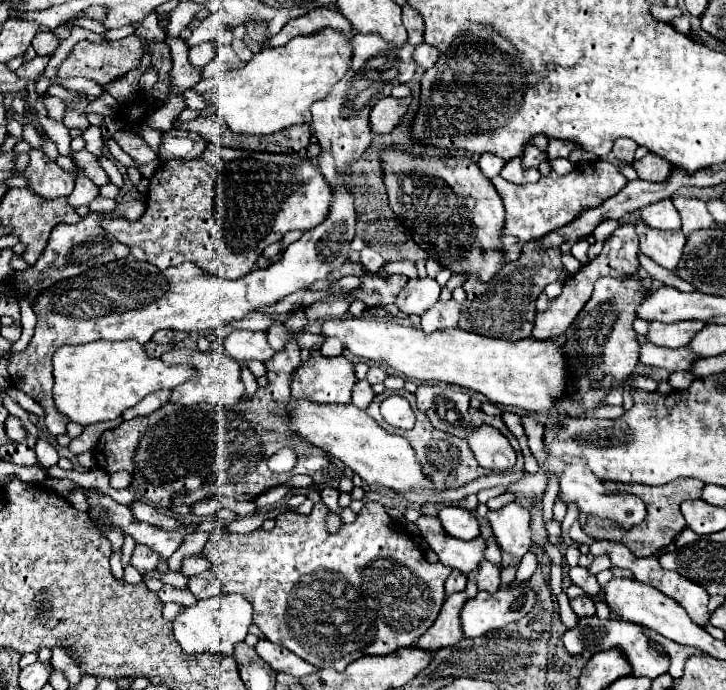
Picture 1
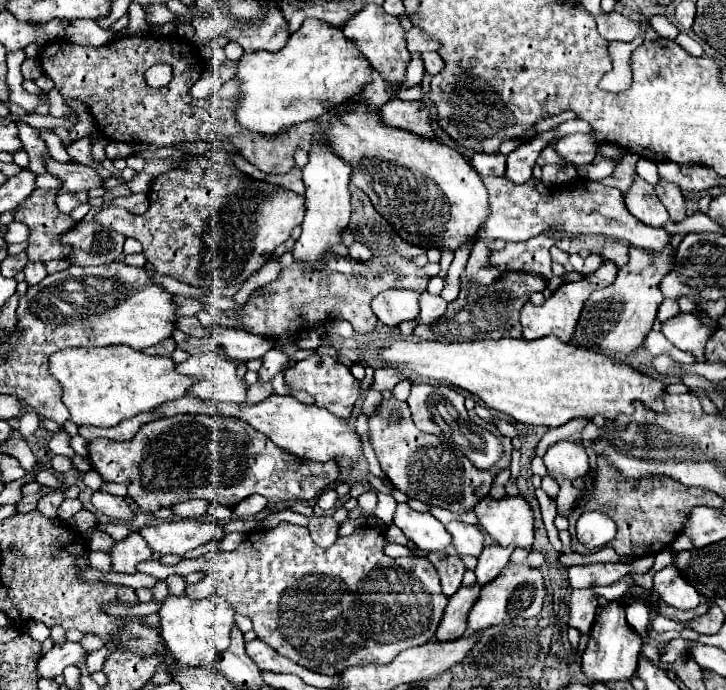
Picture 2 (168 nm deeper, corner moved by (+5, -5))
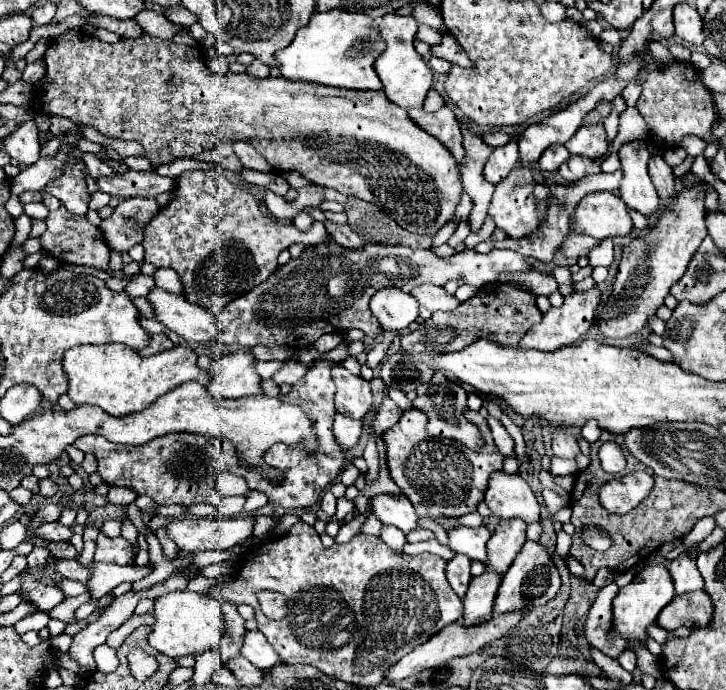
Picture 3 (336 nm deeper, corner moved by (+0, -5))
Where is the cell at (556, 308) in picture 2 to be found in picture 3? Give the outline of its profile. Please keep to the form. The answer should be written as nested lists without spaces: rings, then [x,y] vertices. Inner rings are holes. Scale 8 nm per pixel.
[[[593,286],[591,290],[585,290],[585,292],[573,292],[573,294],[565,296],[563,306],[559,306],[559,308],[551,306],[543,314],[543,320],[529,328],[525,338],[519,342],[519,348],[537,348],[537,350],[549,352],[549,350],[557,350],[561,346],[575,344],[591,328],[591,322],[593,322],[599,300],[601,300],[601,290],[597,286]]]

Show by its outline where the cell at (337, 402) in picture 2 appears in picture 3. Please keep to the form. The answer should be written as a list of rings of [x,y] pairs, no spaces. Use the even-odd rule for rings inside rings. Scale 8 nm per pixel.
[[[335,364],[331,368],[331,376],[337,386],[337,392],[335,392],[337,412],[361,420],[373,404],[371,384],[361,376],[355,376],[349,370],[345,370],[341,364]]]

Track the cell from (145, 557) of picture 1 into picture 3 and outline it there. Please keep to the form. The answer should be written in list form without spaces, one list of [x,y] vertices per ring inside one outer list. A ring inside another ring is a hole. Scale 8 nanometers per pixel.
[[[99,534],[97,550],[95,550],[95,562],[127,566],[127,564],[135,562],[135,552],[133,552],[133,546],[123,536],[109,538],[105,534]]]

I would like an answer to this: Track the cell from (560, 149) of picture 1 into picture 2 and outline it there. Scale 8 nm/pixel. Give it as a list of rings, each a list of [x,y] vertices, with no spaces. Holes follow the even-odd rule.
[[[572,134],[572,136],[562,136],[556,140],[554,144],[556,152],[576,164],[576,166],[584,166],[584,164],[590,164],[598,152],[598,144],[592,142],[592,136],[588,134]]]

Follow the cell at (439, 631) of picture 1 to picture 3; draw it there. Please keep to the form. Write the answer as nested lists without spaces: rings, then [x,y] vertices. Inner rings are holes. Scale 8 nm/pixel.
[[[485,570],[481,576],[471,578],[469,590],[463,598],[463,618],[459,620],[461,626],[477,626],[493,616],[493,598],[497,592],[497,586],[501,582],[499,574],[493,574],[491,570]]]

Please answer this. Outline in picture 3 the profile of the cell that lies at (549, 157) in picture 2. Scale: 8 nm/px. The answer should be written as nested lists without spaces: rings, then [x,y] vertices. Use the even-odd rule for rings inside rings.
[[[551,146],[539,158],[539,164],[541,164],[543,172],[551,172],[551,170],[559,170],[559,166],[567,160],[569,160],[569,150],[565,146]]]

